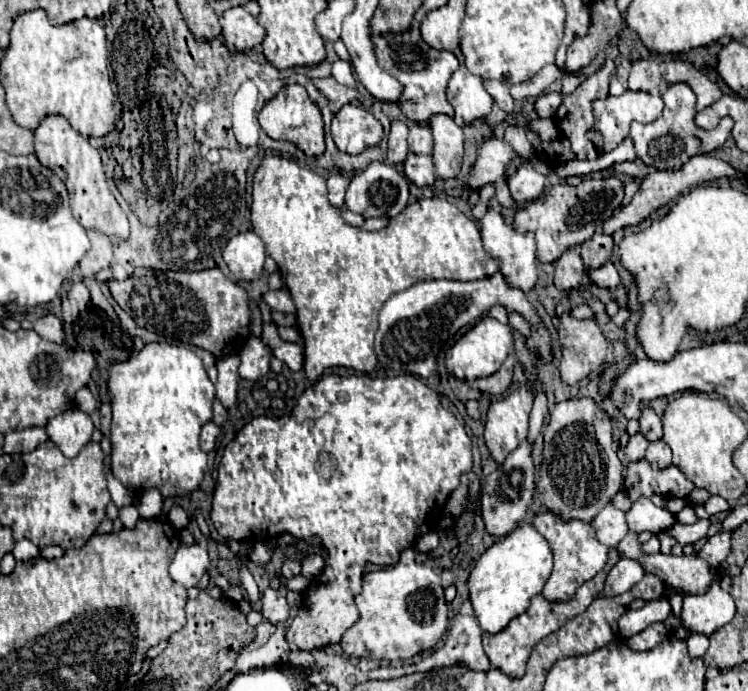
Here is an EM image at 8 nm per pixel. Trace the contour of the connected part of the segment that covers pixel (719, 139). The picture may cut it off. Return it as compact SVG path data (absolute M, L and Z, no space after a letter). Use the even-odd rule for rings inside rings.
M672 84L664 94L664 114L656 118L652 124L640 124L632 122L630 138L634 140L634 148L638 158L656 168L656 170L680 170L686 158L698 156L698 154L708 154L716 148L720 148L726 138L730 136L732 130L732 120L726 116L720 120L720 124L714 130L702 130L694 124L694 114L696 114L696 96L690 86L686 84Z

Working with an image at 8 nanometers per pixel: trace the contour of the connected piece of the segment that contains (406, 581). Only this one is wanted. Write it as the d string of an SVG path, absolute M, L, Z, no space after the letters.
M404 550L402 560L396 566L386 566L374 572L364 574L362 592L354 598L360 610L360 618L354 626L350 626L342 634L342 650L348 656L366 658L372 656L376 660L408 660L418 652L434 648L448 626L448 604L444 600L444 588L440 586L440 568L435 567L432 560L423 563L414 562L414 550Z

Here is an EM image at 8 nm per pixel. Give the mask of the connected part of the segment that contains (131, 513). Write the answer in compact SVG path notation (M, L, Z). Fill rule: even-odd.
M122 506L118 518L122 520L124 528L134 528L134 524L136 524L136 520L138 520L138 510L136 510L136 506Z

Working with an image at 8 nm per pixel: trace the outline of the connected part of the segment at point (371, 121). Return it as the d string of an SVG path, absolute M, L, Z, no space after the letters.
M344 104L332 120L332 138L338 150L346 154L360 154L362 150L380 144L384 130L368 110L354 104Z

